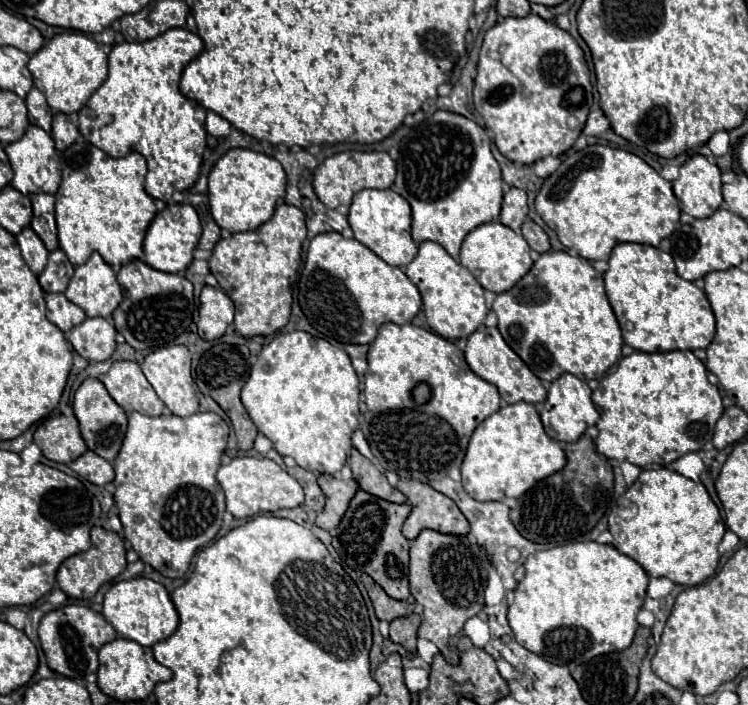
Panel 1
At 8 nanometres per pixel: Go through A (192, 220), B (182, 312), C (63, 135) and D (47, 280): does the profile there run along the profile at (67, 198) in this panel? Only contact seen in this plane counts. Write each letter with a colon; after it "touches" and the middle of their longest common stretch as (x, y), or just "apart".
A: touches (145, 233)
B: touches (129, 261)
C: touches (70, 144)
D: touches (67, 257)

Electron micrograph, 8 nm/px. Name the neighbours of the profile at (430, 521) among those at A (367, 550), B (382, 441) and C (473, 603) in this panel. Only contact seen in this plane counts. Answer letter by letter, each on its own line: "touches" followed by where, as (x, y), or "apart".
A: touches (404, 521)
B: touches (414, 480)
C: touches (438, 531)

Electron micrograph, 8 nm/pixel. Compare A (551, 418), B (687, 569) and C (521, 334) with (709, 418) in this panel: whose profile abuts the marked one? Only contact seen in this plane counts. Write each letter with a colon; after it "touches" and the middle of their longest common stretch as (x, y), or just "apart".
A: touches (595, 408)
B: touches (654, 466)
C: touches (610, 369)

